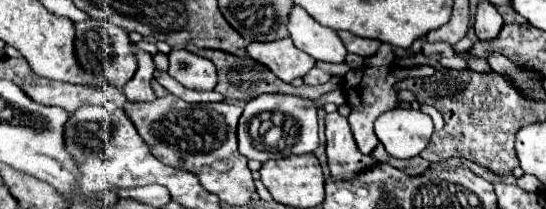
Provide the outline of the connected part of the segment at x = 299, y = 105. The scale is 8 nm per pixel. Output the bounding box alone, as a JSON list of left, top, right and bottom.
[238,94,318,162]

